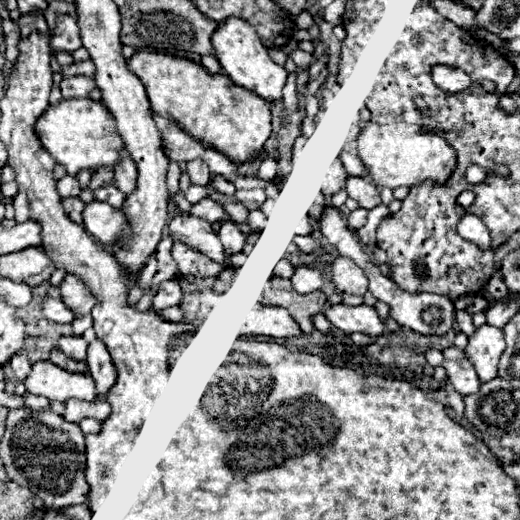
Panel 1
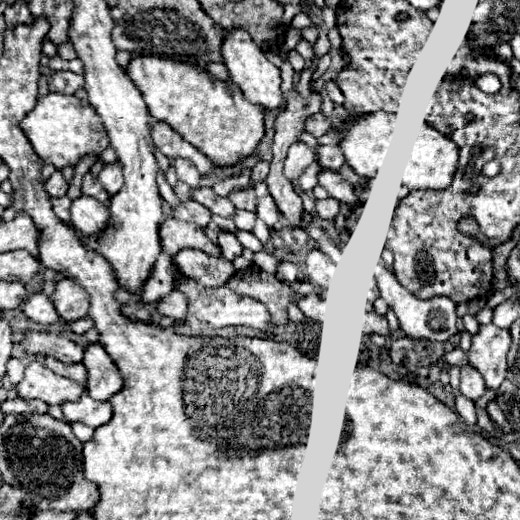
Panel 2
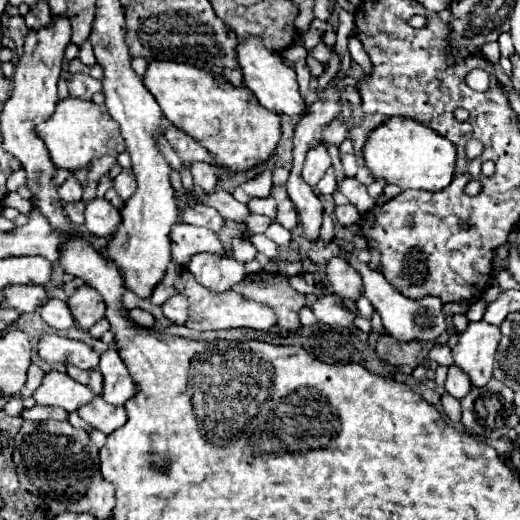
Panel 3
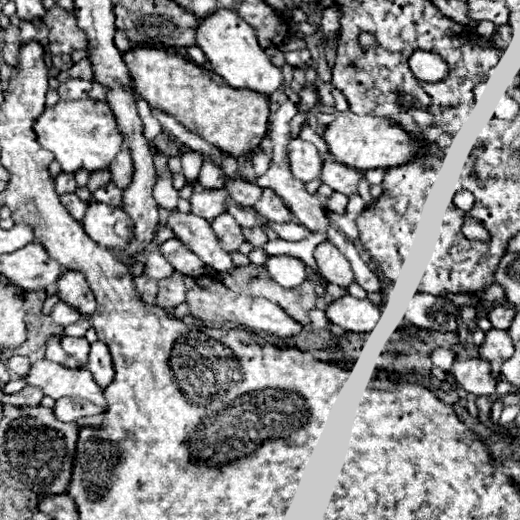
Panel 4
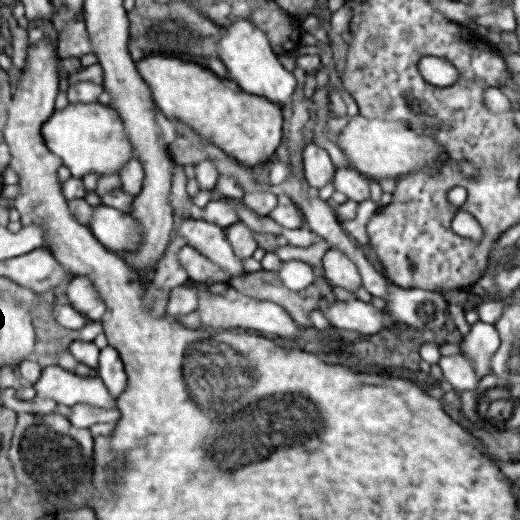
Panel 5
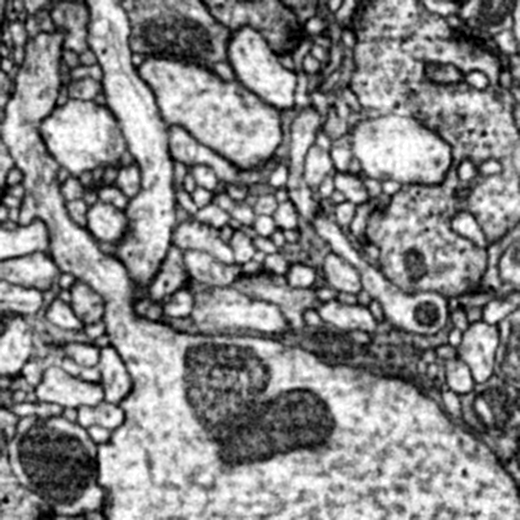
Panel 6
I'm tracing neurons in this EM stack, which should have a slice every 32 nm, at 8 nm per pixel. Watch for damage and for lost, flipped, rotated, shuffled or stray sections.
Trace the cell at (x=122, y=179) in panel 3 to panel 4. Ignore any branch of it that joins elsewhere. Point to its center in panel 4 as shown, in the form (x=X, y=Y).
(x=123, y=168)

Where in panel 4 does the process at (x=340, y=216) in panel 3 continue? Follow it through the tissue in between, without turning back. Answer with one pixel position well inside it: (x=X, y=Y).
(x=338, y=203)

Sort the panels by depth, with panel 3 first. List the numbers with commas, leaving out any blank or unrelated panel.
3, 2, 6, 1, 5, 4

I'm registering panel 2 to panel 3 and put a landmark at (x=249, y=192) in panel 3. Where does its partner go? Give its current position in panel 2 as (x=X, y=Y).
(x=231, y=187)

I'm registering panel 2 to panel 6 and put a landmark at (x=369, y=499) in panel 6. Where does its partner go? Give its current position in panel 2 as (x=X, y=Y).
(x=383, y=503)

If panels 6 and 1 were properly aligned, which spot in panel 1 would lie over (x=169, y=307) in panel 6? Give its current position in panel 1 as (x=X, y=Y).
(x=156, y=299)

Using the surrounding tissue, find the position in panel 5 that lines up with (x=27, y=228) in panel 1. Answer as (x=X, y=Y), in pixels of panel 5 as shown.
(x=32, y=231)

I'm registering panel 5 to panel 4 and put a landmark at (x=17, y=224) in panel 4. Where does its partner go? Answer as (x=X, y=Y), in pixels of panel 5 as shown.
(x=25, y=228)

